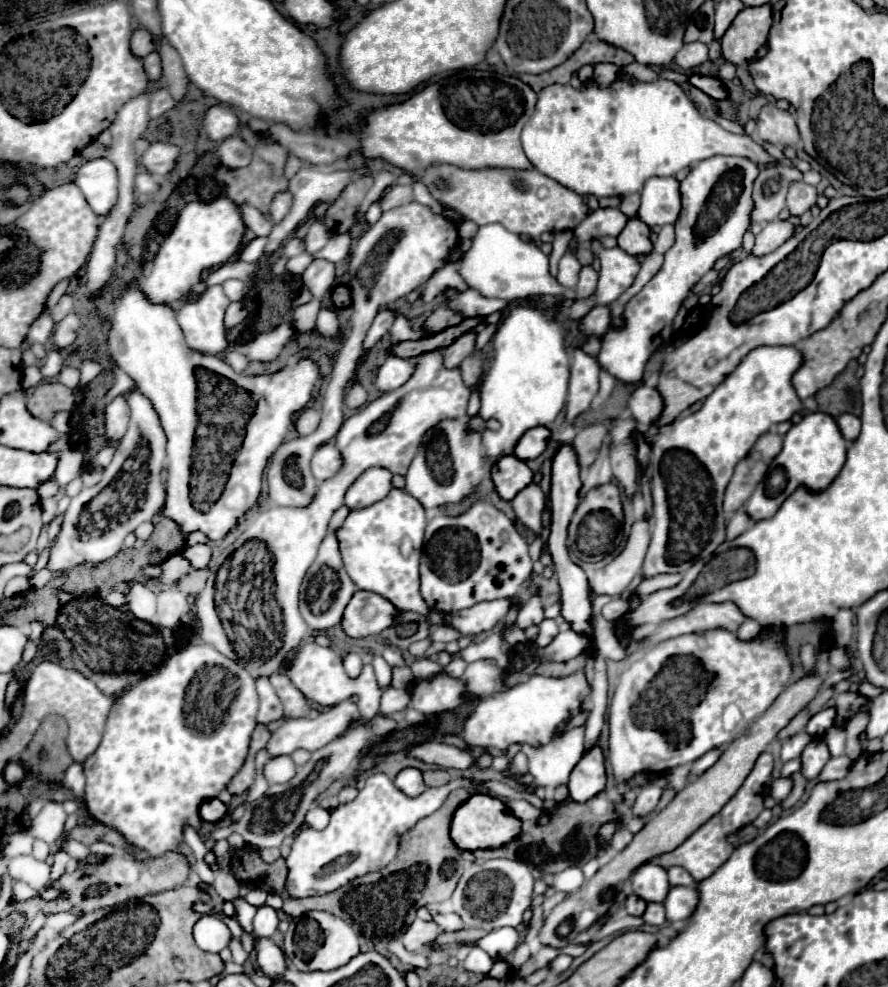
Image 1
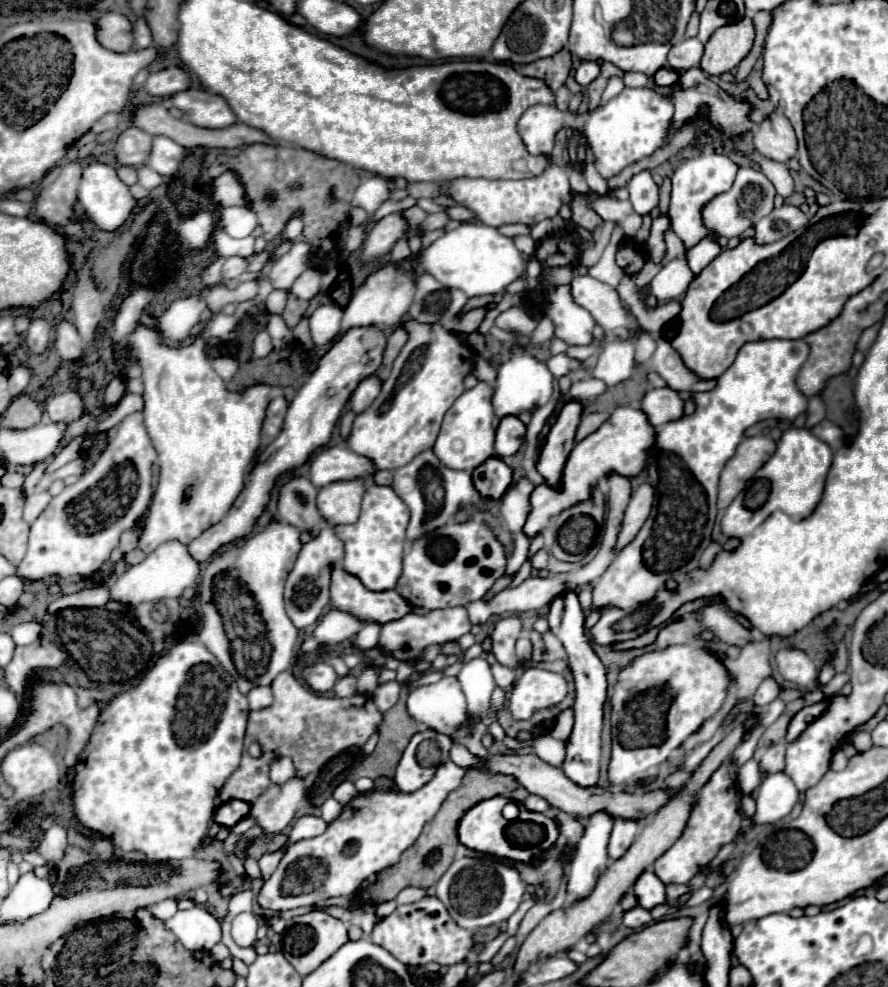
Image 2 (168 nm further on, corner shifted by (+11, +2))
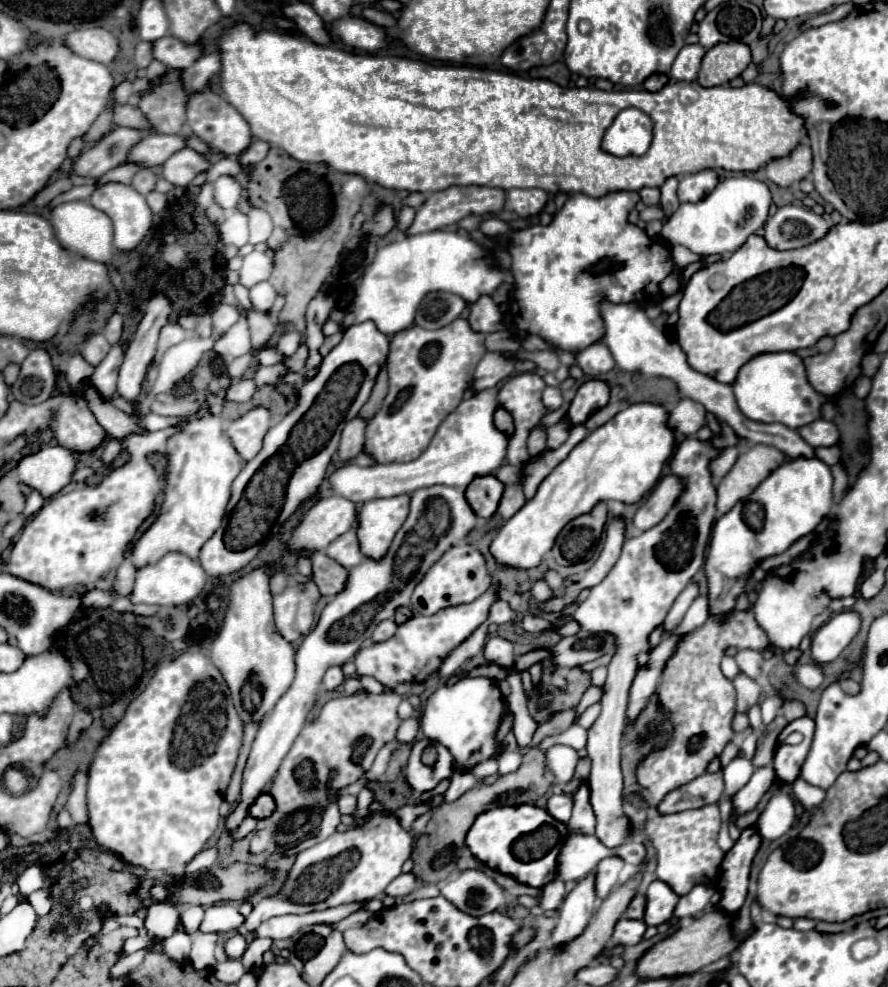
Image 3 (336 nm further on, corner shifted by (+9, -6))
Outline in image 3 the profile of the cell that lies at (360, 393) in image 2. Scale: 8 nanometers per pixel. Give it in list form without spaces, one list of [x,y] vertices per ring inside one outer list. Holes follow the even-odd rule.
[[[356,417],[350,423],[346,423],[344,431],[342,431],[342,439],[338,445],[338,457],[340,461],[348,461],[354,459],[358,453],[362,453],[364,449],[364,419]]]

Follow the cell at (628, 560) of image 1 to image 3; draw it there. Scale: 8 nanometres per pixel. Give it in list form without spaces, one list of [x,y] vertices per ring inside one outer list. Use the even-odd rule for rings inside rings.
[[[666,475],[658,481],[658,485],[650,491],[646,501],[640,505],[638,513],[634,515],[634,527],[646,531],[660,523],[664,515],[674,507],[684,491],[684,483],[676,475]]]

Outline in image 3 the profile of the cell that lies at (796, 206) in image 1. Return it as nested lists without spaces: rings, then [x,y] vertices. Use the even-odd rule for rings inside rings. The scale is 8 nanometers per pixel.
[[[624,109],[608,127],[602,147],[604,151],[624,155],[644,155],[652,141],[652,121],[640,109]]]

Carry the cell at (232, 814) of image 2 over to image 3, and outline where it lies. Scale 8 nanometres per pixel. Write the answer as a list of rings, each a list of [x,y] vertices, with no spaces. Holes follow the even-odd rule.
[[[262,793],[262,795],[252,803],[250,815],[256,817],[256,819],[266,819],[266,817],[272,815],[274,807],[276,807],[276,805],[274,805],[274,797],[272,797],[270,793]]]

